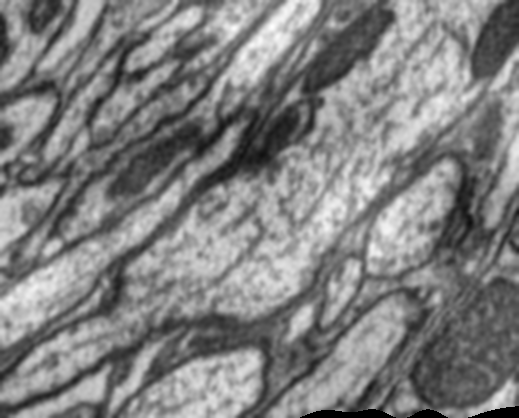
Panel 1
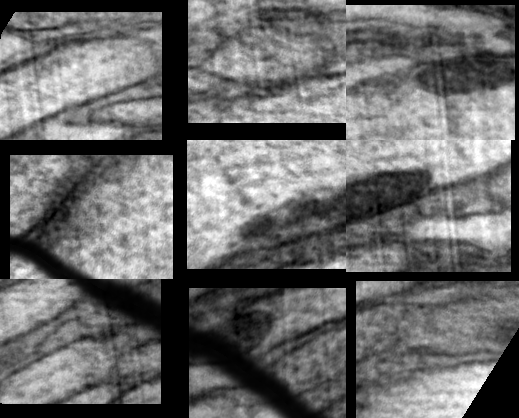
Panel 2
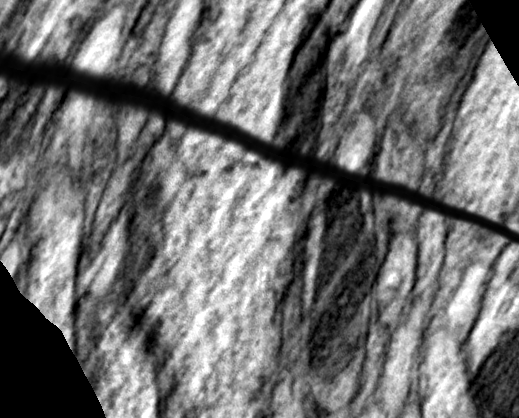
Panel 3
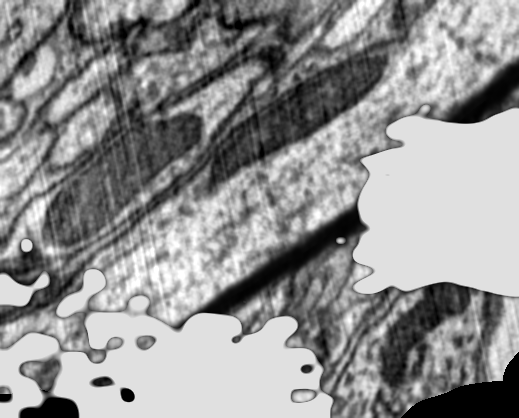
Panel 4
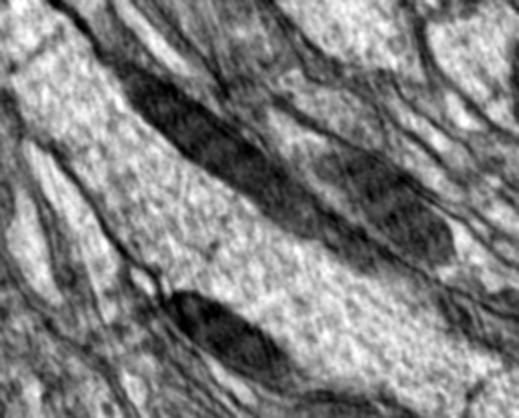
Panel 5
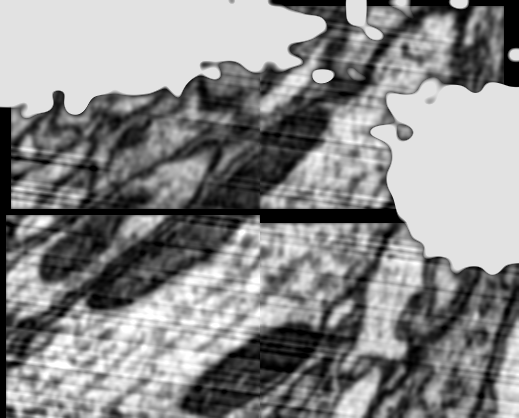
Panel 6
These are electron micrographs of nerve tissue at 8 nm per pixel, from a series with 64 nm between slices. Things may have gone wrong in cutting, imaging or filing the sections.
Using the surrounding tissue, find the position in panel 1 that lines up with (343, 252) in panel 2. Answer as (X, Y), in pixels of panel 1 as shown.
(270, 72)

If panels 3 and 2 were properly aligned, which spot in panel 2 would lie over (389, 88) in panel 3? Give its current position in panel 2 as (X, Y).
(408, 292)

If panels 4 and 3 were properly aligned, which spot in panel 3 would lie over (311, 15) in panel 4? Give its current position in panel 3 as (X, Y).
(378, 78)

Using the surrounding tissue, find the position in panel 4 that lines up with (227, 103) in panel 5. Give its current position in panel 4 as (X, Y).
(270, 81)

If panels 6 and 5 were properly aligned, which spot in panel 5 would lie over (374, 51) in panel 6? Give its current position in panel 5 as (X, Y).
(90, 29)

